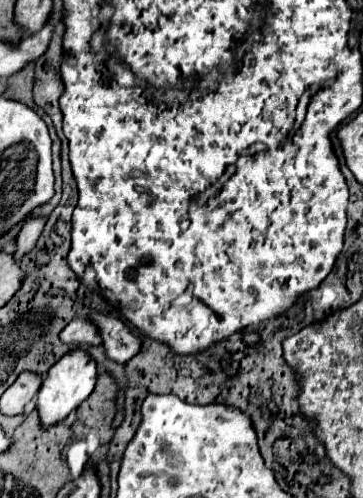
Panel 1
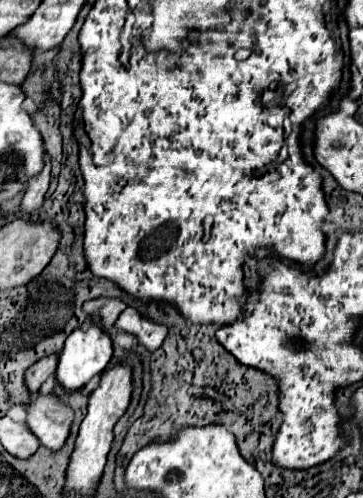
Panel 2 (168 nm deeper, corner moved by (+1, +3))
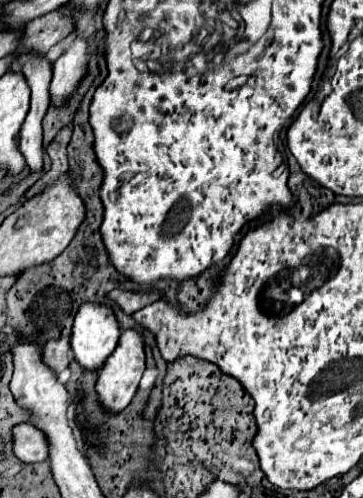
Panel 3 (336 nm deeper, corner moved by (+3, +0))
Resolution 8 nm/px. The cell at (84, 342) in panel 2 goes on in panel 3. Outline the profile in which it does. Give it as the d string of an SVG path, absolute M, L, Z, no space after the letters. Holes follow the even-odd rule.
M84 305L76 313L70 347L84 371L98 371L118 345L118 323L110 307Z

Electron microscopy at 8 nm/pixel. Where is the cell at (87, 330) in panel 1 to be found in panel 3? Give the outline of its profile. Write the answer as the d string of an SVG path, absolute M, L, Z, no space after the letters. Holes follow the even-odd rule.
M114 289L106 295L112 303L116 303L126 315L132 315L134 311L146 307L148 303L154 303L156 299L160 299L160 293L130 293L130 291L122 291L122 289Z

